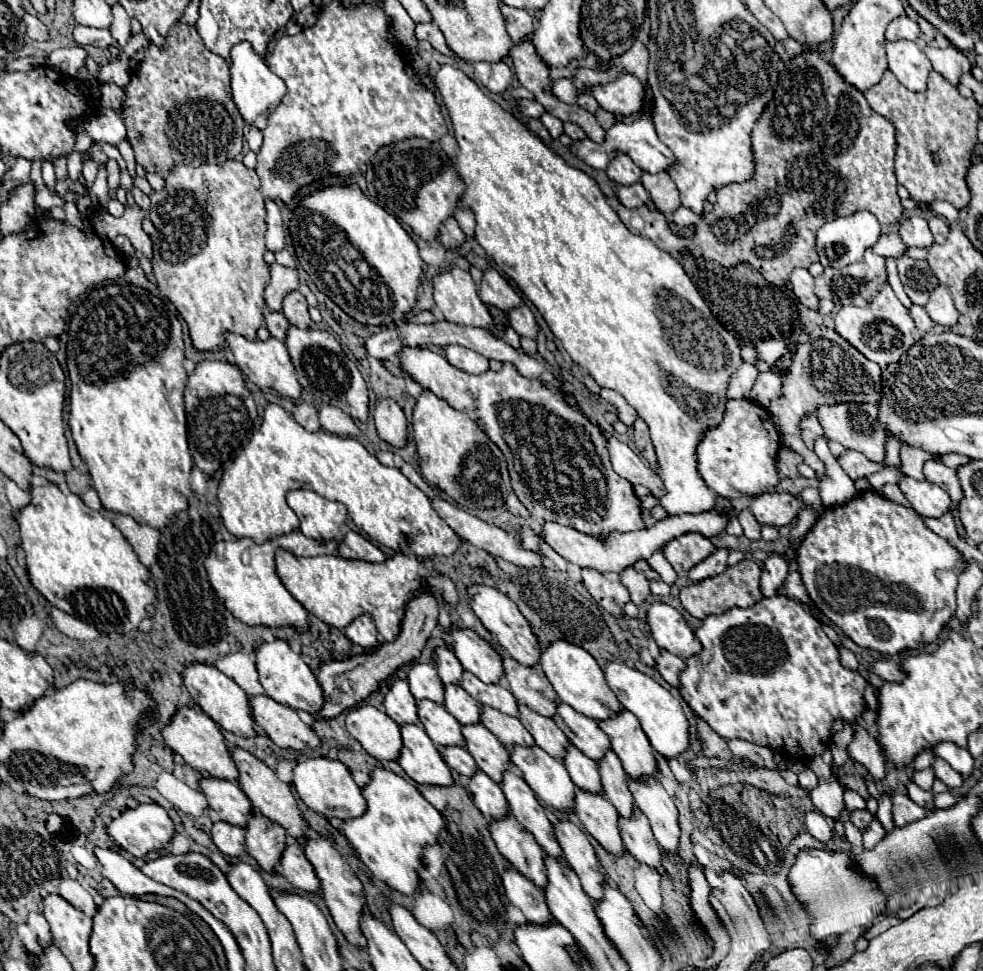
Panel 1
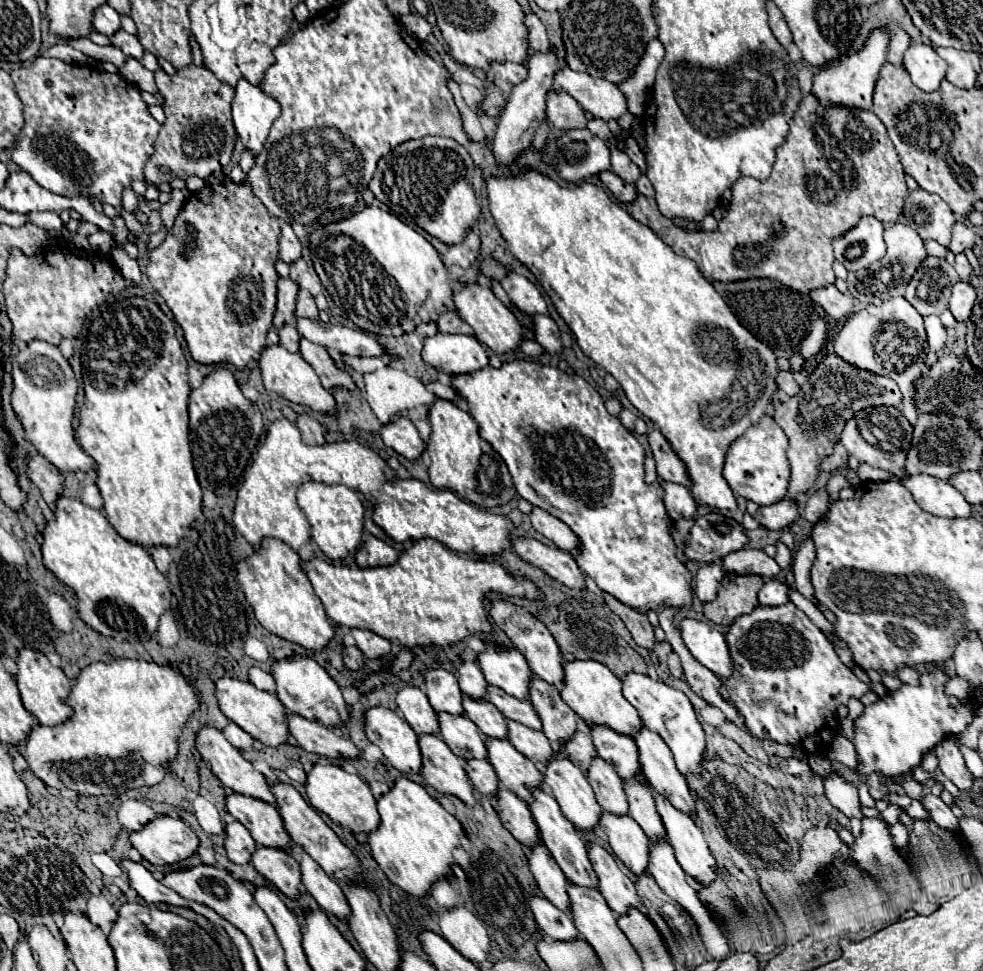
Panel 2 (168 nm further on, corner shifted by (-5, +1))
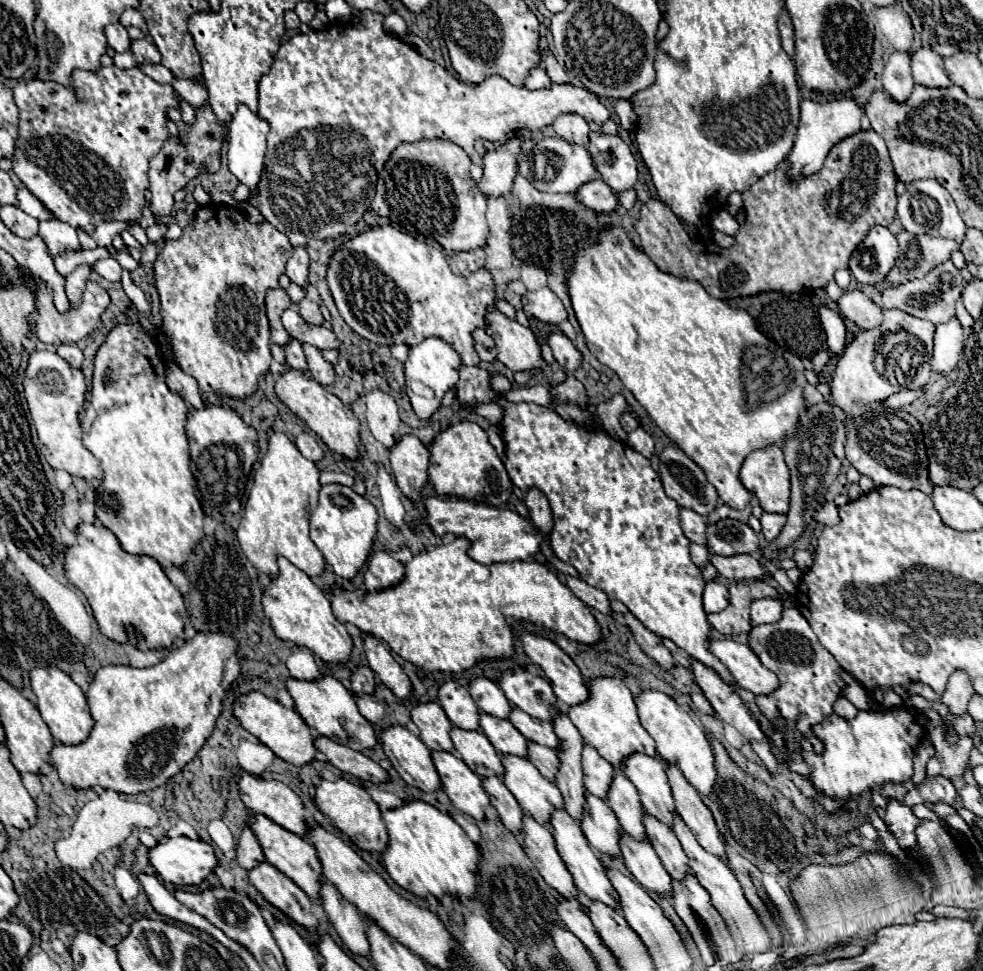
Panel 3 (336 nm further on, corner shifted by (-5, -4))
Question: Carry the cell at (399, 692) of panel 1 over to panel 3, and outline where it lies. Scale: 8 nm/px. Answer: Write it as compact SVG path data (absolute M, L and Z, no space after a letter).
M420 703L412 707L410 711L412 721L420 729L420 739L428 749L442 749L442 751L454 751L454 745L450 741L450 729L452 723L446 717L444 709L438 703Z

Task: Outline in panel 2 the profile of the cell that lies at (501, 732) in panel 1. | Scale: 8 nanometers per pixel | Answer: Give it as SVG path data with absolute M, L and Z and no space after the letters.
M508 722L508 732L510 732L510 742L518 752L528 756L532 762L538 766L546 766L552 760L552 748L548 744L548 738L542 732L536 732L524 724Z

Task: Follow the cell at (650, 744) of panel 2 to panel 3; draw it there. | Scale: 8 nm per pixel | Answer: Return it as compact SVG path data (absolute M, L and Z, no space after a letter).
M662 761L662 763L664 763L664 771L672 789L676 813L692 829L696 841L706 851L714 853L720 859L726 859L724 845L722 845L722 839L720 839L720 833L718 833L718 827L714 823L710 809L702 803L696 789L692 789L692 785L686 781L680 769L676 769L676 765L668 765L668 761Z

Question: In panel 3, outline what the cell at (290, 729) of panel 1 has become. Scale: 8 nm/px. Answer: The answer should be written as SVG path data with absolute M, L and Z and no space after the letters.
M316 737L314 745L328 759L330 765L338 767L344 773L350 773L358 779L372 781L372 783L382 783L388 779L388 773L360 751L344 747L328 737Z

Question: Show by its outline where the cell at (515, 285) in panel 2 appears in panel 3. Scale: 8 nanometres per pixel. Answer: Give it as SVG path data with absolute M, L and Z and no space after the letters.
M548 287L528 291L526 295L522 295L522 305L528 315L532 315L544 323L556 325L568 317L562 301Z

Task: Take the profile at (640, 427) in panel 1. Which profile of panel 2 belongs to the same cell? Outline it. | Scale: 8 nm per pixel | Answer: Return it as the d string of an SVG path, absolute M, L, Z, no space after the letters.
M652 430L648 434L650 440L650 448L656 460L656 468L658 468L658 476L666 482L674 482L680 486L690 488L690 476L688 476L688 468L686 464L678 458L678 454L674 452L674 448L670 446L670 442L662 436L660 430Z

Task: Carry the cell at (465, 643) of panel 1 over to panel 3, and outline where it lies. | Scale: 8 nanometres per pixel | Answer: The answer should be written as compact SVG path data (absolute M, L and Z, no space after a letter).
M530 669L506 671L498 679L506 699L532 717L552 721L558 705L550 683Z

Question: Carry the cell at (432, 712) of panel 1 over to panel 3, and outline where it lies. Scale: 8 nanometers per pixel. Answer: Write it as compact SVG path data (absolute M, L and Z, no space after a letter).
M452 727L450 731L454 753L480 777L484 775L502 775L504 767L500 763L498 751L492 747L488 737L482 731L464 731Z

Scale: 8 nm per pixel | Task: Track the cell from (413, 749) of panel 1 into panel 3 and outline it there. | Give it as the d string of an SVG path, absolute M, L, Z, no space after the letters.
M432 751L432 761L450 803L458 811L474 817L476 821L482 821L484 807L490 805L490 799L482 789L480 777L472 773L462 759L448 751Z

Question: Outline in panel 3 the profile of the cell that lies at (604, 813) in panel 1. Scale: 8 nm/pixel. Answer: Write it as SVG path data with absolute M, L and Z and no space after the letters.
M620 835L618 839L622 861L628 867L628 871L634 875L634 879L648 891L654 891L658 895L670 893L670 881L672 877L662 867L656 851L652 849L650 841L636 841L630 835Z

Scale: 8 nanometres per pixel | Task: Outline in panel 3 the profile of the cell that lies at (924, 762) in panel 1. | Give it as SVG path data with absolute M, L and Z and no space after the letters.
M934 777L934 779L926 779L922 785L908 791L908 795L904 797L904 803L906 805L912 801L918 801L918 803L924 803L924 801L954 803L954 797L956 797L954 785L944 777Z

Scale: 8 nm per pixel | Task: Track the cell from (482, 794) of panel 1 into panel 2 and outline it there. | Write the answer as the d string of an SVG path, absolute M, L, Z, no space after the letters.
M500 790L498 794L498 816L520 844L524 844L526 848L540 844L540 832L536 828L536 822L532 820L528 804L510 790Z

